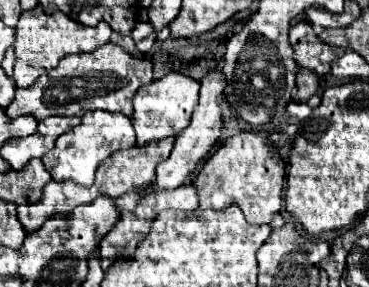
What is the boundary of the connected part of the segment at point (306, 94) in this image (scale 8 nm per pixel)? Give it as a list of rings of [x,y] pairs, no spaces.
[[[302,68],[298,72],[298,90],[292,96],[292,102],[306,104],[310,100],[310,96],[316,94],[318,90],[320,90],[320,76],[316,72],[312,72],[312,70]]]

